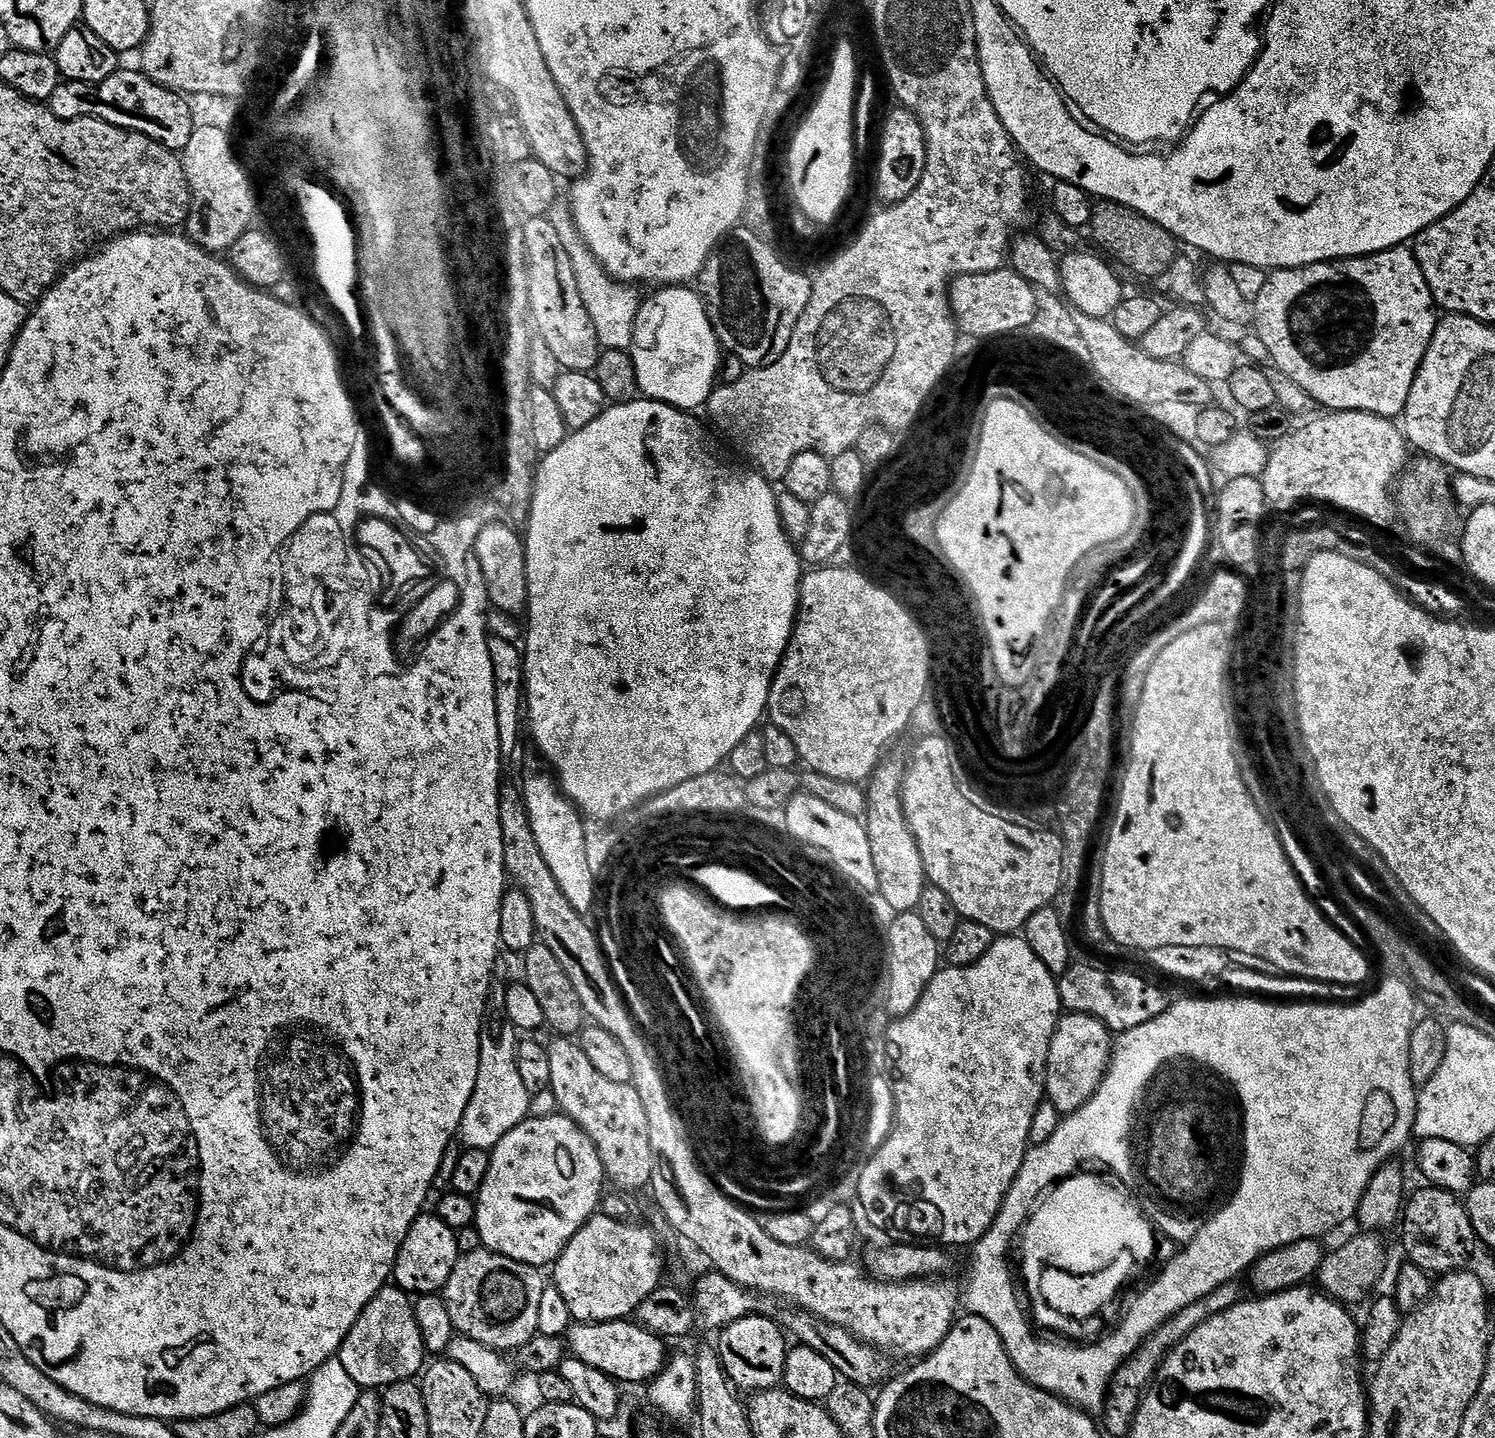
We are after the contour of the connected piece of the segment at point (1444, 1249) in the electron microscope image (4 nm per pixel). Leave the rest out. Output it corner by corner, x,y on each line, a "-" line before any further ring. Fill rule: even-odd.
1423,1186
1416,1193
1407,1197
1402,1209
1402,1227
1404,1226
1404,1248
1408,1251
1407,1259
1429,1274
1445,1274
1461,1271
1464,1259
1472,1248
1472,1240
1477,1239
1476,1231
1472,1228
1472,1220
1468,1217
1468,1209
1462,1203
1461,1197
1445,1188

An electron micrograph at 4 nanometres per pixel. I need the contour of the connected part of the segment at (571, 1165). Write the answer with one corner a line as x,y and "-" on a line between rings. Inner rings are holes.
533,1115
501,1138
491,1149
488,1173
478,1187
480,1196
474,1228
480,1231
480,1240
484,1243
481,1245
487,1251
531,1264
537,1270
543,1269
543,1264
555,1265
574,1234
578,1234
580,1227
597,1215
599,1208
596,1207
600,1204
600,1195
606,1185
602,1158
594,1141
568,1116
555,1115

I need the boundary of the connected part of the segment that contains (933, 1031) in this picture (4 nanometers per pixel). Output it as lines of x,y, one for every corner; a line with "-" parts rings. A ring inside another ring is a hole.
1008,934
1003,938
997,938
990,946
990,950
985,952
975,962
965,963
963,966
952,966
945,972
937,971
933,979
929,982
921,994
920,1001
908,1016
892,1021
887,1027
892,1032
892,1040
896,1040
896,1048
900,1048
900,1072
904,1072
904,1078
892,1078
892,1082
901,1084
900,1086
900,1112
918,1112
918,1122
920,1122
920,1132
922,1132
922,1148
926,1156
930,1156
928,1166
920,1168
916,1164
914,1174
920,1176
920,1181
926,1186
928,1198
932,1198
932,1204
937,1205
942,1210
940,1217
947,1228
947,1235
962,1235
972,1242
989,1229
1000,1209
1000,1204
1011,1186
1012,1180
1018,1174
1019,1168
1024,1160
1024,1153
1030,1147
1028,1135
1032,1132
1032,1119
1036,1116
1036,1107
1045,1101
1045,1068
1047,1066
1047,1052
1050,1050
1051,1038
1055,1034
1056,1024
1062,1015
1062,1005
1060,1003
1060,986
1057,977
1034,954
1034,950
1028,945
1027,939
1016,934

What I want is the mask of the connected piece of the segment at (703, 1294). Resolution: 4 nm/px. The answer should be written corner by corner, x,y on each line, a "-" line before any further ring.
713,1270
700,1277
695,1281
694,1287
696,1287
696,1312
688,1304
679,1308
672,1302
658,1302
653,1297
648,1297
641,1302
638,1309
639,1323
643,1327
649,1328
656,1336
669,1338
668,1336
690,1335
696,1328
696,1316
706,1327
719,1330
724,1325
743,1316
751,1316
757,1311
757,1293
746,1288
739,1288
734,1282
730,1282
730,1278
723,1276
721,1272

